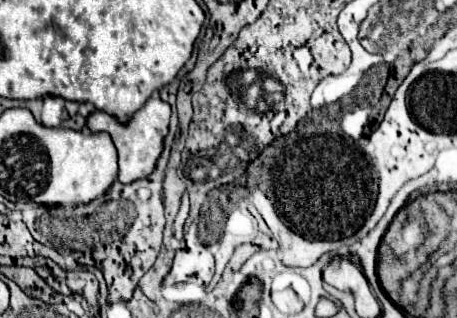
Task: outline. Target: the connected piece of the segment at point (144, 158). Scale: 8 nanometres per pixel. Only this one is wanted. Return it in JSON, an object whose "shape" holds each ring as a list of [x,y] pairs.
{"shape":[[[153,95],[135,115],[131,115],[131,119],[127,123],[117,121],[113,115],[107,115],[105,111],[93,111],[87,117],[87,127],[93,133],[107,131],[111,135],[111,139],[119,151],[119,181],[121,183],[131,183],[131,181],[151,175],[155,161],[159,159],[161,149],[163,149],[163,137],[167,135],[169,115],[171,115],[169,103],[165,103],[159,95]]]}

